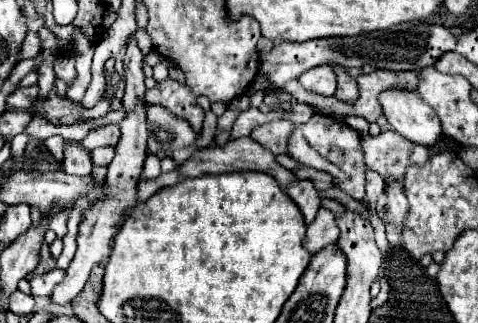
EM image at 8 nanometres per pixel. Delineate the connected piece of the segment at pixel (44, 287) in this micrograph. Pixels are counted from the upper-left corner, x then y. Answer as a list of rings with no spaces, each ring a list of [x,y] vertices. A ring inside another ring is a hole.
[[[52,269],[52,271],[44,273],[44,275],[38,275],[38,277],[34,277],[34,279],[30,281],[32,293],[34,293],[34,295],[40,295],[40,297],[50,297],[52,291],[54,291],[54,287],[56,287],[62,279],[64,279],[64,271],[62,271],[62,269]]]

